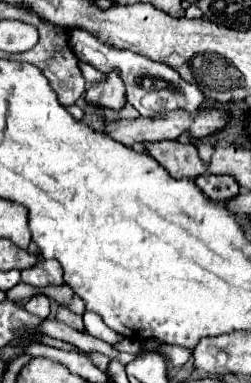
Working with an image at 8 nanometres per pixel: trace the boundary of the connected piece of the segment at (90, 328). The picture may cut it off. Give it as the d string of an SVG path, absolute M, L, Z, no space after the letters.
M86 312L84 314L84 326L86 326L88 334L92 334L92 336L108 342L108 344L118 344L122 340L122 336L118 332L114 332L112 328L108 328L102 322L102 318L98 314L94 314L94 312Z

